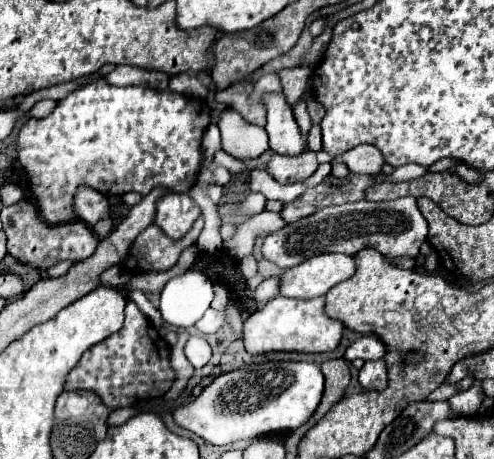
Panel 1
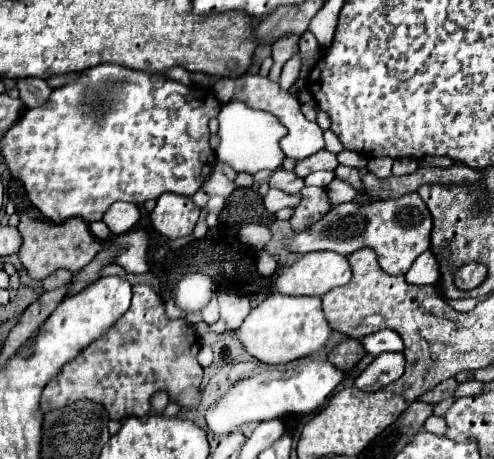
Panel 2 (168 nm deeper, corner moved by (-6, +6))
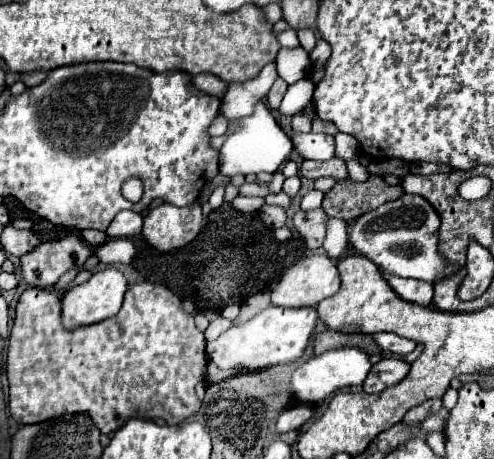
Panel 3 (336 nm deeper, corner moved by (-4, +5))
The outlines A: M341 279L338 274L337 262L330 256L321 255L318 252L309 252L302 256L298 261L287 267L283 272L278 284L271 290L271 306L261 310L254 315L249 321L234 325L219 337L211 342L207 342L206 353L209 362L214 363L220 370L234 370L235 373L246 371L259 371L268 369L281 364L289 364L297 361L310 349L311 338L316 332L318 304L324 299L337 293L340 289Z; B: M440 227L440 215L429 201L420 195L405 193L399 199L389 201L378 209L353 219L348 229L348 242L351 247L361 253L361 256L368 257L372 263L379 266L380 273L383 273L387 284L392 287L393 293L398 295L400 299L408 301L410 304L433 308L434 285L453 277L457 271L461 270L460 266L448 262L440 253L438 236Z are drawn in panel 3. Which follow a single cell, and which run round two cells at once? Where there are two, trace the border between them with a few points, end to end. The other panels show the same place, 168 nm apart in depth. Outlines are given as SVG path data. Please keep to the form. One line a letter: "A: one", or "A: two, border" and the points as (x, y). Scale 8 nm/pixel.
A: two, border (271, 306), (312, 306), (316, 308)
B: two, border (379, 268), (402, 277), (424, 280), (433, 286)

